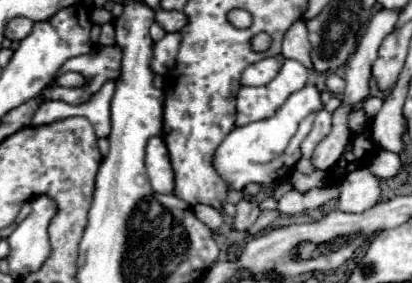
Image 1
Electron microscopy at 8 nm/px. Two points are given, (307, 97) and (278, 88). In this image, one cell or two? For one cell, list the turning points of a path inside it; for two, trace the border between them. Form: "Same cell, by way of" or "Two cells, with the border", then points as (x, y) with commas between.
Two cells, with the border (236, 126), (242, 127), (249, 123), (273, 117), (293, 93), (300, 91), (308, 84)

